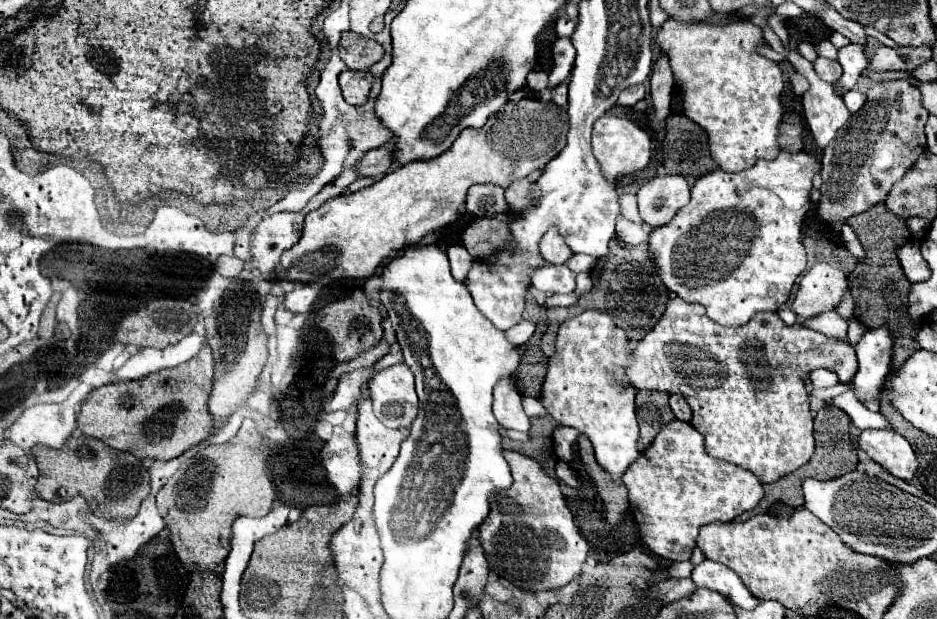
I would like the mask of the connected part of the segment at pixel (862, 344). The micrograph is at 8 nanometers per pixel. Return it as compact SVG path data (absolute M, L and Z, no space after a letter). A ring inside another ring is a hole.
M887 327L867 329L861 341L855 345L859 371L853 379L853 393L859 401L879 399L881 395L879 391L883 389L883 381L889 373L891 347L893 347L893 341L889 337Z

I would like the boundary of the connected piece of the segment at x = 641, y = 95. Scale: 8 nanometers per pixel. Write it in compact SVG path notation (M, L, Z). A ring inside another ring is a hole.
M635 85L635 87L627 87L619 99L617 99L617 105L621 107L633 107L635 103L639 103L641 99L645 99L645 87L643 85Z

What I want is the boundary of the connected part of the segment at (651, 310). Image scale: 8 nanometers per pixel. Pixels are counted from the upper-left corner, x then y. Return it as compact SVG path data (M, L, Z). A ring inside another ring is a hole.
M613 239L609 243L609 253L607 253L605 261L603 259L597 261L597 267L593 269L591 279L593 279L593 289L589 293L585 293L575 305L547 309L549 329L543 335L543 353L547 357L555 355L555 337L557 337L559 325L587 309L607 313L615 321L615 325L625 329L629 341L639 341L655 327L655 323L663 315L665 305L669 301L667 287L661 283L645 243L633 247L633 245L623 245L619 239Z

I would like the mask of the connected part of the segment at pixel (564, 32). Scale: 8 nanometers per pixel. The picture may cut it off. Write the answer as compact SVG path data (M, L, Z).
M561 15L557 21L555 21L555 31L557 31L557 37L571 37L575 33L575 27L577 23L571 21L569 17Z

